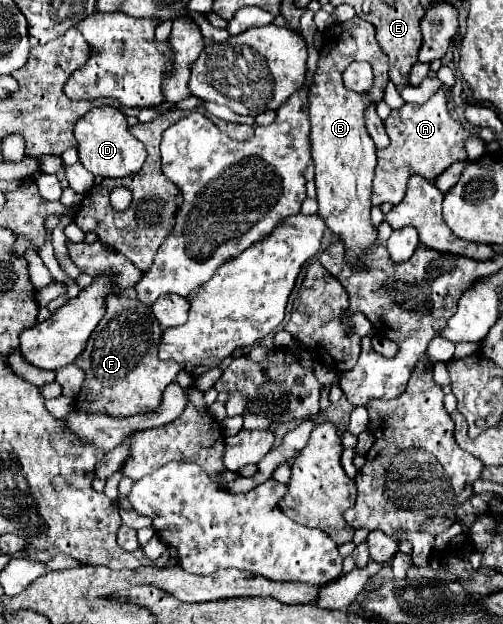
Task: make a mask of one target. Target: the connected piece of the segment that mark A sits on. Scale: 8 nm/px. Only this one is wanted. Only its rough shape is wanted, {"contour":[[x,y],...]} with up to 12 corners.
{"contour":[[442,89],[384,119],[372,205],[404,199],[412,175],[434,181],[468,161],[470,133]]}

